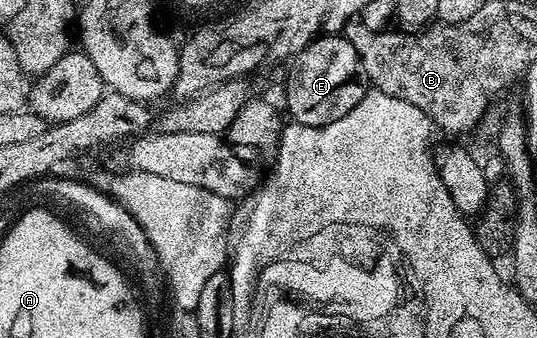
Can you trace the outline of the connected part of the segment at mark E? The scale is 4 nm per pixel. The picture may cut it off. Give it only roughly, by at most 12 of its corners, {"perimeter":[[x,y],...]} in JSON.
{"perimeter":[[325,34],[283,78],[288,117],[326,126],[371,87],[359,52]]}

